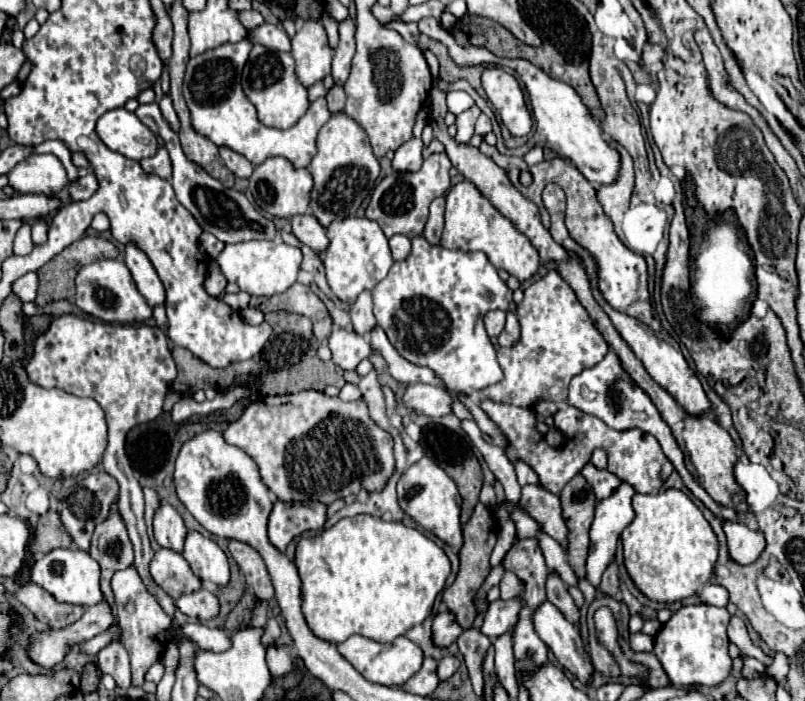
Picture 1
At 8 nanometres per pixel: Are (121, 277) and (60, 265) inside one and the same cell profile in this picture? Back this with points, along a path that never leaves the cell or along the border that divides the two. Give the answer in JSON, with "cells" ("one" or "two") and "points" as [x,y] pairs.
{"cells":"two","points":[[74,303],[76,298],[75,278],[79,273],[80,267],[88,266],[103,258],[121,259]]}

